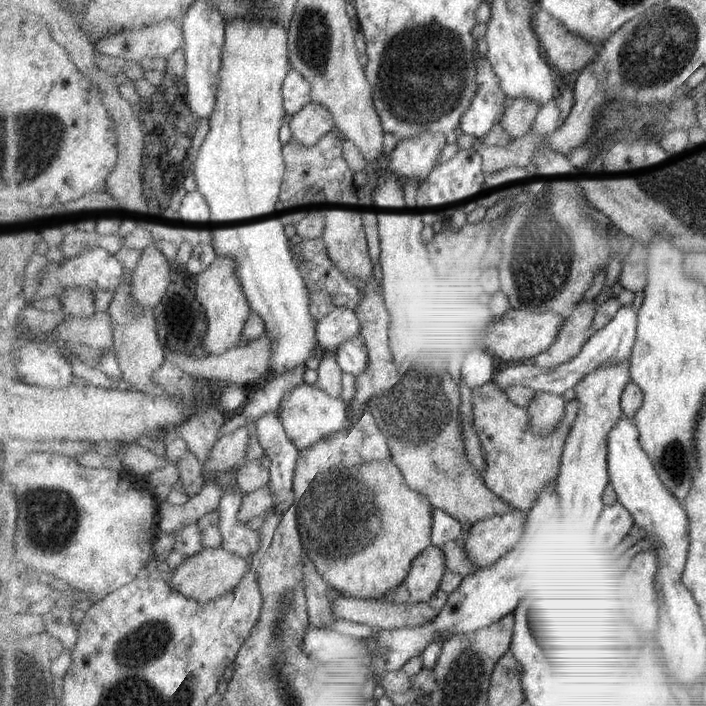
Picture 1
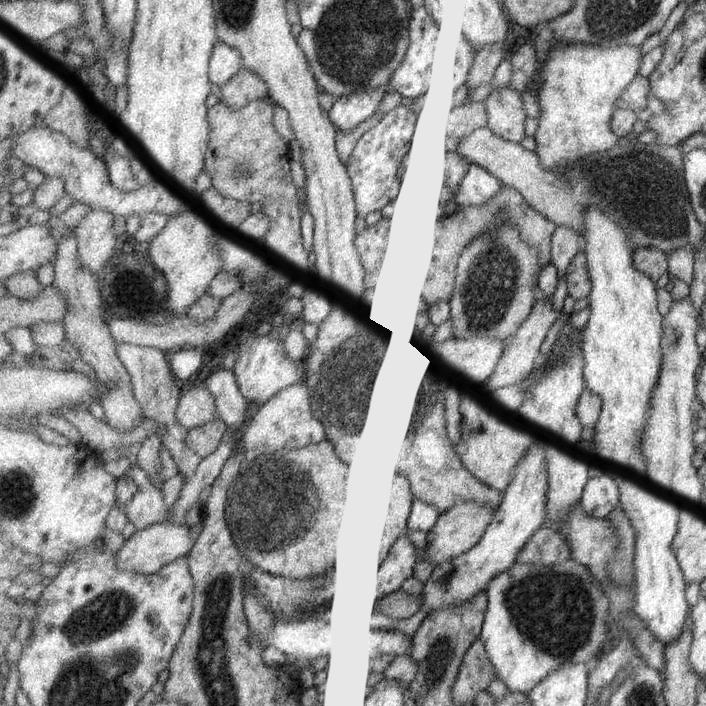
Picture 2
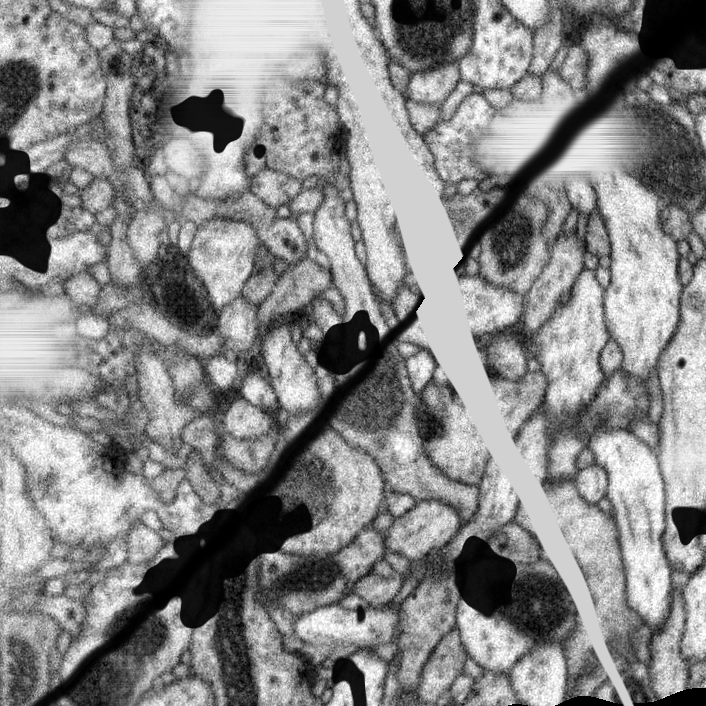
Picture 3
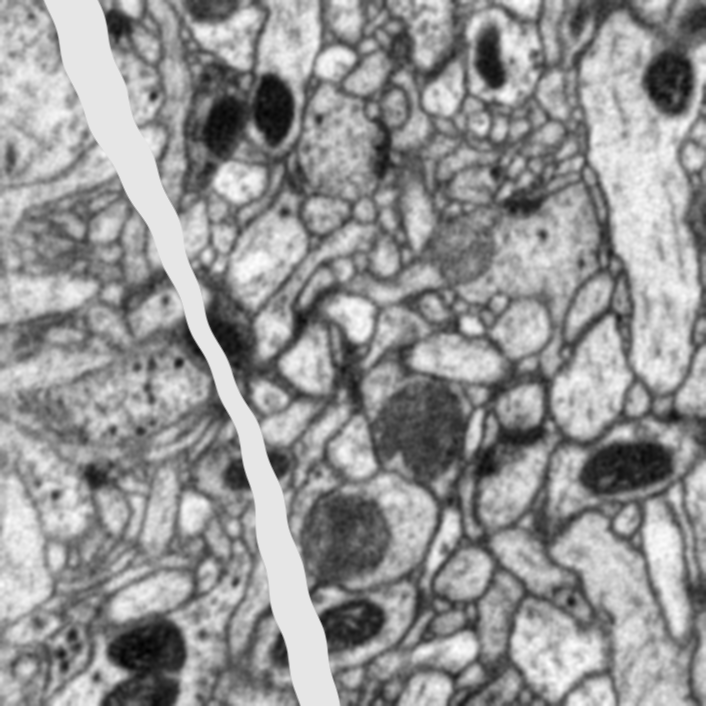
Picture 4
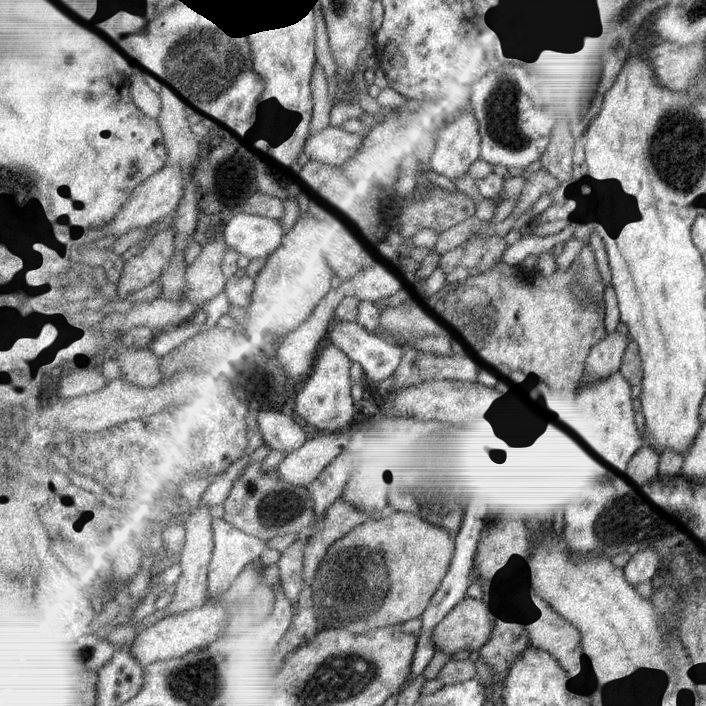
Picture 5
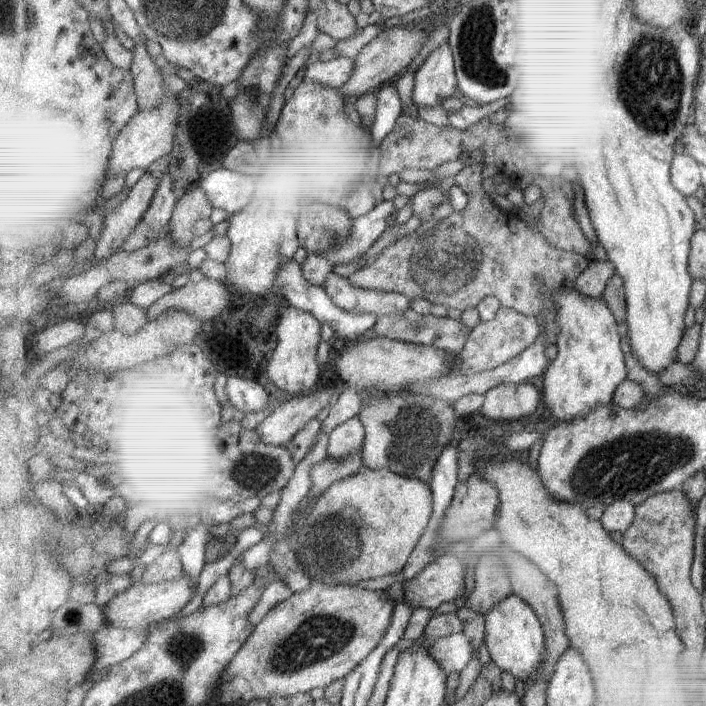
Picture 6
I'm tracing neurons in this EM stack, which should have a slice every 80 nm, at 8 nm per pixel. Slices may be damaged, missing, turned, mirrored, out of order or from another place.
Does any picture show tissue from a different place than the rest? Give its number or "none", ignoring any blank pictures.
none

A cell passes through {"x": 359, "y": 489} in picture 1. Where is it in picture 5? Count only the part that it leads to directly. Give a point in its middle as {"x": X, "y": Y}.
{"x": 386, "y": 572}

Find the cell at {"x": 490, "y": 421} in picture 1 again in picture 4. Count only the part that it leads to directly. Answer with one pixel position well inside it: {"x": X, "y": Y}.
{"x": 511, "y": 478}

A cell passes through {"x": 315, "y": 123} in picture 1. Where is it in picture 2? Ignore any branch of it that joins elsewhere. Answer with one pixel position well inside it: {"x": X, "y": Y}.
{"x": 247, "y": 86}

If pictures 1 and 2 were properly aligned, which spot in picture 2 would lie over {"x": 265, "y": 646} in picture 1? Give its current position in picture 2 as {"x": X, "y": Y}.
{"x": 199, "y": 640}

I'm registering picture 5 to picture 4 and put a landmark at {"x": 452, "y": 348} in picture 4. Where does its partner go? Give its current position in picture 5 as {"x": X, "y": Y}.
{"x": 468, "y": 392}

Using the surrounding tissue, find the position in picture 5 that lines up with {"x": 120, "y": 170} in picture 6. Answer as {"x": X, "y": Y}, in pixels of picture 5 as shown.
{"x": 145, "y": 216}

